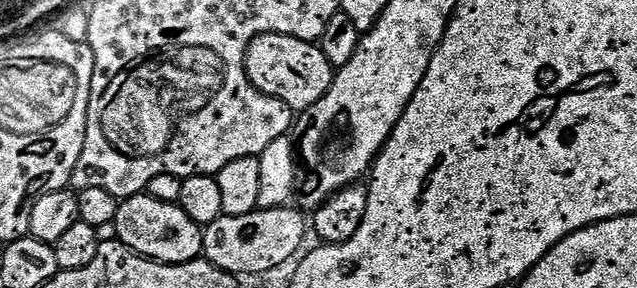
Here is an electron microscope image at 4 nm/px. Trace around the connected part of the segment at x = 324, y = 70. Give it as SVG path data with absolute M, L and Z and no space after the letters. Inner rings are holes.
M262 35L249 45L249 51L245 54L245 74L254 90L261 91L268 98L278 98L290 110L300 112L311 109L316 102L325 102L325 94L333 86L335 68L320 45L281 35Z

